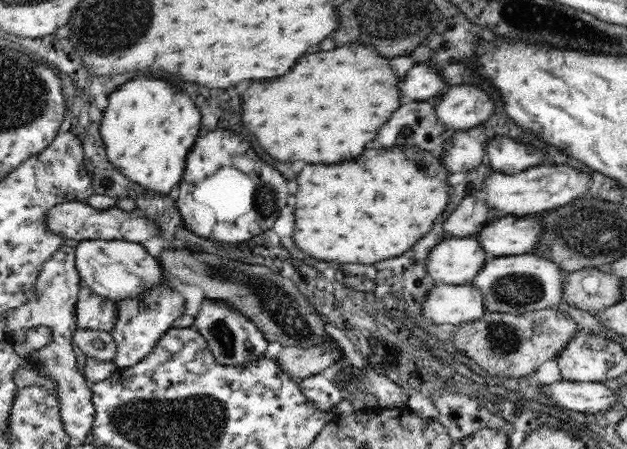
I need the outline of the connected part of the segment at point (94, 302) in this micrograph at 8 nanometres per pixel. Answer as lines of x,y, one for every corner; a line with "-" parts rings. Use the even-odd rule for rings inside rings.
84,286
78,303
78,326
82,330
114,332
118,326
118,302

